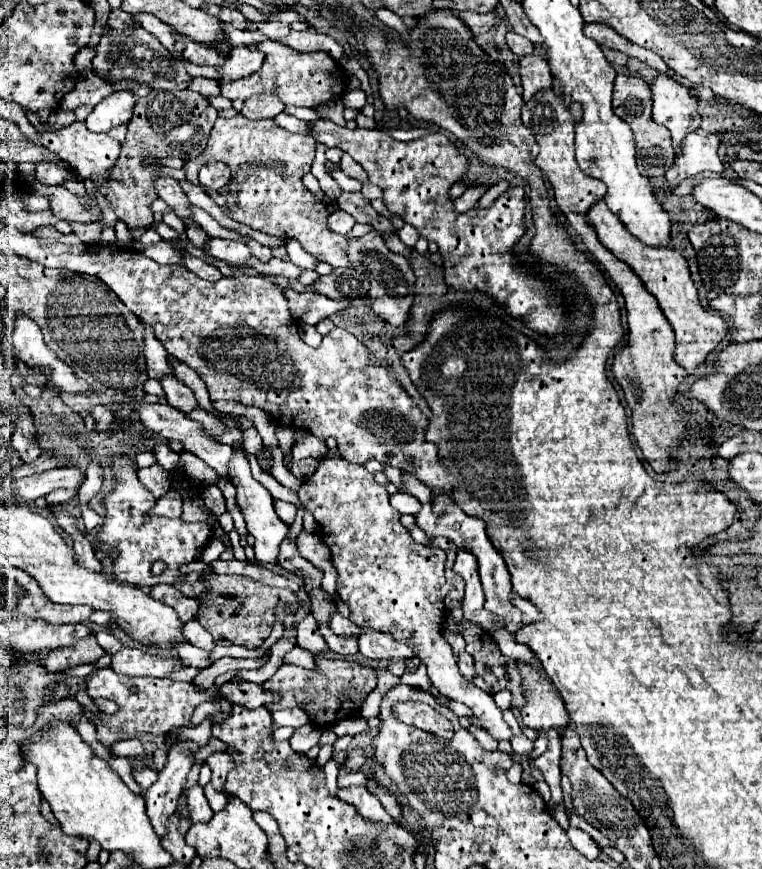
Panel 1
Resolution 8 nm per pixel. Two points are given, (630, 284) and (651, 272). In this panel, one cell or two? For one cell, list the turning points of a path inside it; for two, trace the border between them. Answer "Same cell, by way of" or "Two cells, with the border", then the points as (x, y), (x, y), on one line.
Two cells, with the border (606, 249), (611, 251), (620, 261), (626, 263), (638, 275), (644, 287), (658, 301), (658, 305), (670, 325)

